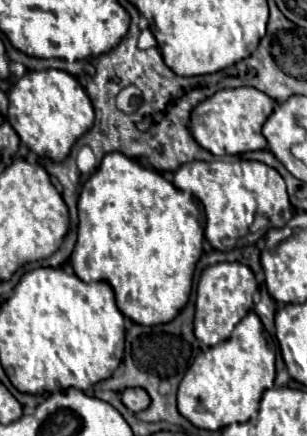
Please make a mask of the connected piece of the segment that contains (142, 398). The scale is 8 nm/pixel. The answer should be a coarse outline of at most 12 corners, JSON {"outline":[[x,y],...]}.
{"outline":[[123,389],[121,401],[133,413],[149,407],[147,391]]}

